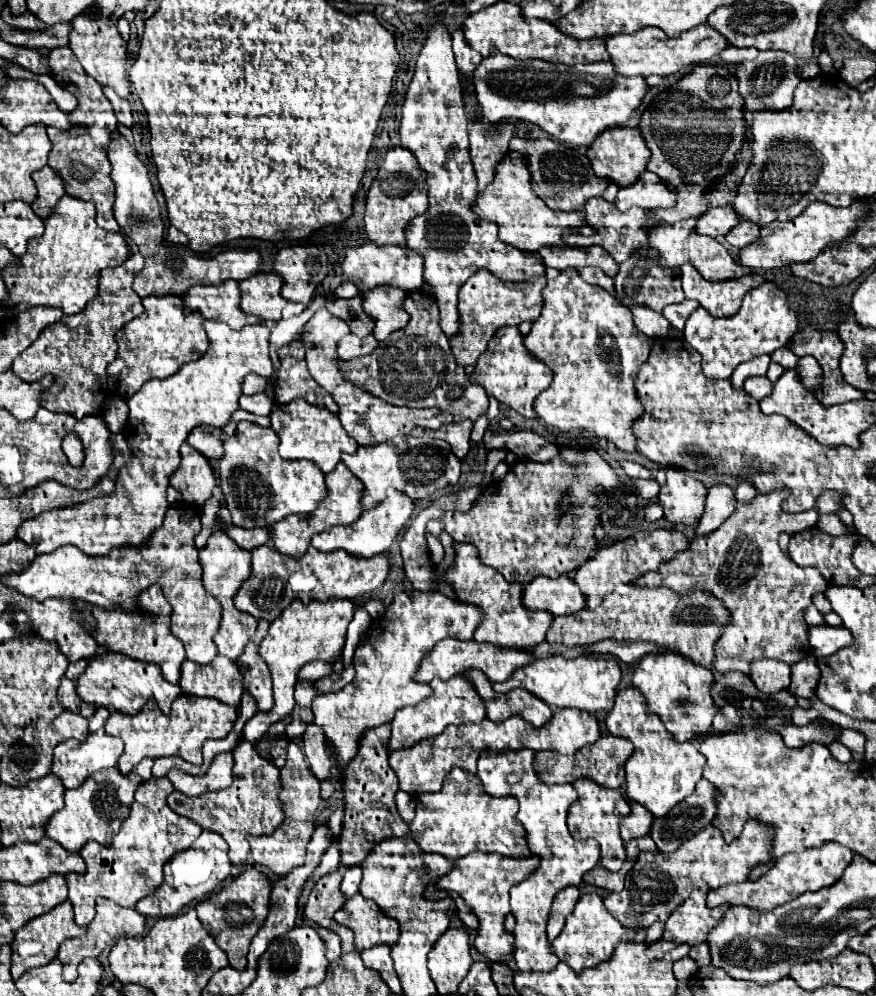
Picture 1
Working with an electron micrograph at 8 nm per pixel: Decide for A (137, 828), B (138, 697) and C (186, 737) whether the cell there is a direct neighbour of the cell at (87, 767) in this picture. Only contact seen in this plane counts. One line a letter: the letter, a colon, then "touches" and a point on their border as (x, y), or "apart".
A: apart
B: apart
C: touches (113, 736)

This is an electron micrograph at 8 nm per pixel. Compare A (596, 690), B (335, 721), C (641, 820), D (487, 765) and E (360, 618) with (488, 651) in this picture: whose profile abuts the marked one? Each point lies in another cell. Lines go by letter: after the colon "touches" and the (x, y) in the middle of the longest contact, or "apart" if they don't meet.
A: touches (513, 671)
B: touches (432, 649)
C: apart
D: apart
E: apart

